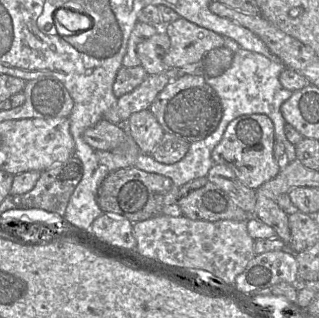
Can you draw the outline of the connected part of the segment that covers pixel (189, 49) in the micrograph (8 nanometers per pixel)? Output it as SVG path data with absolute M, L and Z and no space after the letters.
M181 17L165 24L162 29L170 40L169 51L163 58L167 68L201 63L208 51L224 44L222 35Z

